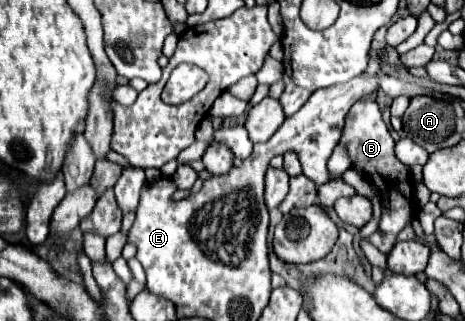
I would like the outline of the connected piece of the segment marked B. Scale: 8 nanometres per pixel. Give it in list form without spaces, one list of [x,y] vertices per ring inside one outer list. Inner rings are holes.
[[[363,98],[361,102],[353,104],[353,108],[349,110],[349,114],[345,118],[345,128],[343,128],[343,134],[341,134],[341,142],[347,144],[349,156],[353,160],[353,168],[365,172],[373,180],[373,184],[377,186],[377,190],[381,194],[383,216],[381,216],[377,232],[373,236],[369,236],[369,240],[383,254],[387,254],[393,248],[395,236],[399,234],[399,230],[403,230],[403,226],[407,222],[411,222],[413,214],[417,212],[417,208],[415,208],[417,202],[413,198],[413,182],[409,180],[409,168],[397,160],[395,150],[393,150],[395,142],[393,142],[383,118],[381,118],[381,110],[379,110],[375,100]]]

